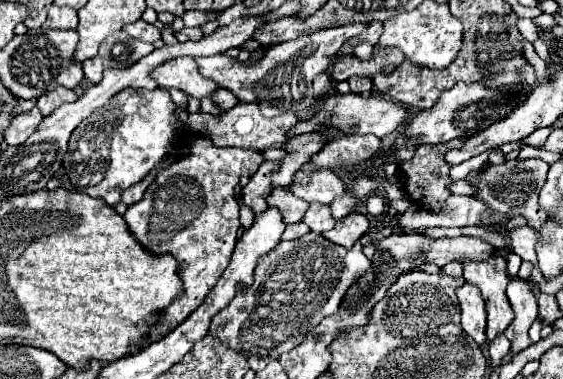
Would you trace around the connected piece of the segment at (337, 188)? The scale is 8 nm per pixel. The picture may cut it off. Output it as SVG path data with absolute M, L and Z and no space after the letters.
M323 169L323 171L317 171L313 173L311 177L311 183L301 187L301 185L295 185L291 189L297 197L301 197L303 201L307 203L331 203L333 199L345 195L347 191L347 185L341 177L337 177L333 171L329 169Z

